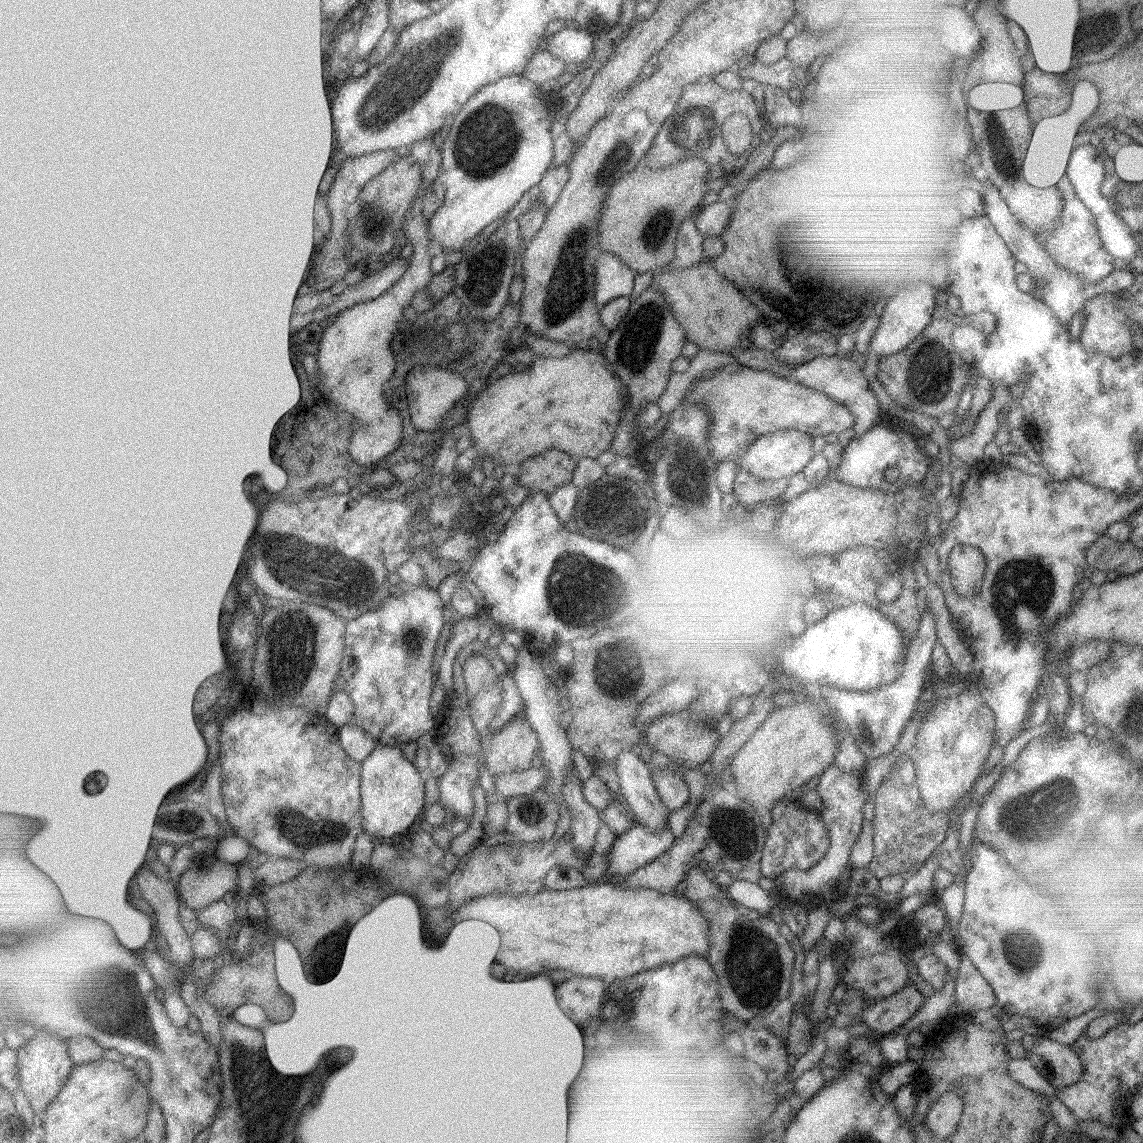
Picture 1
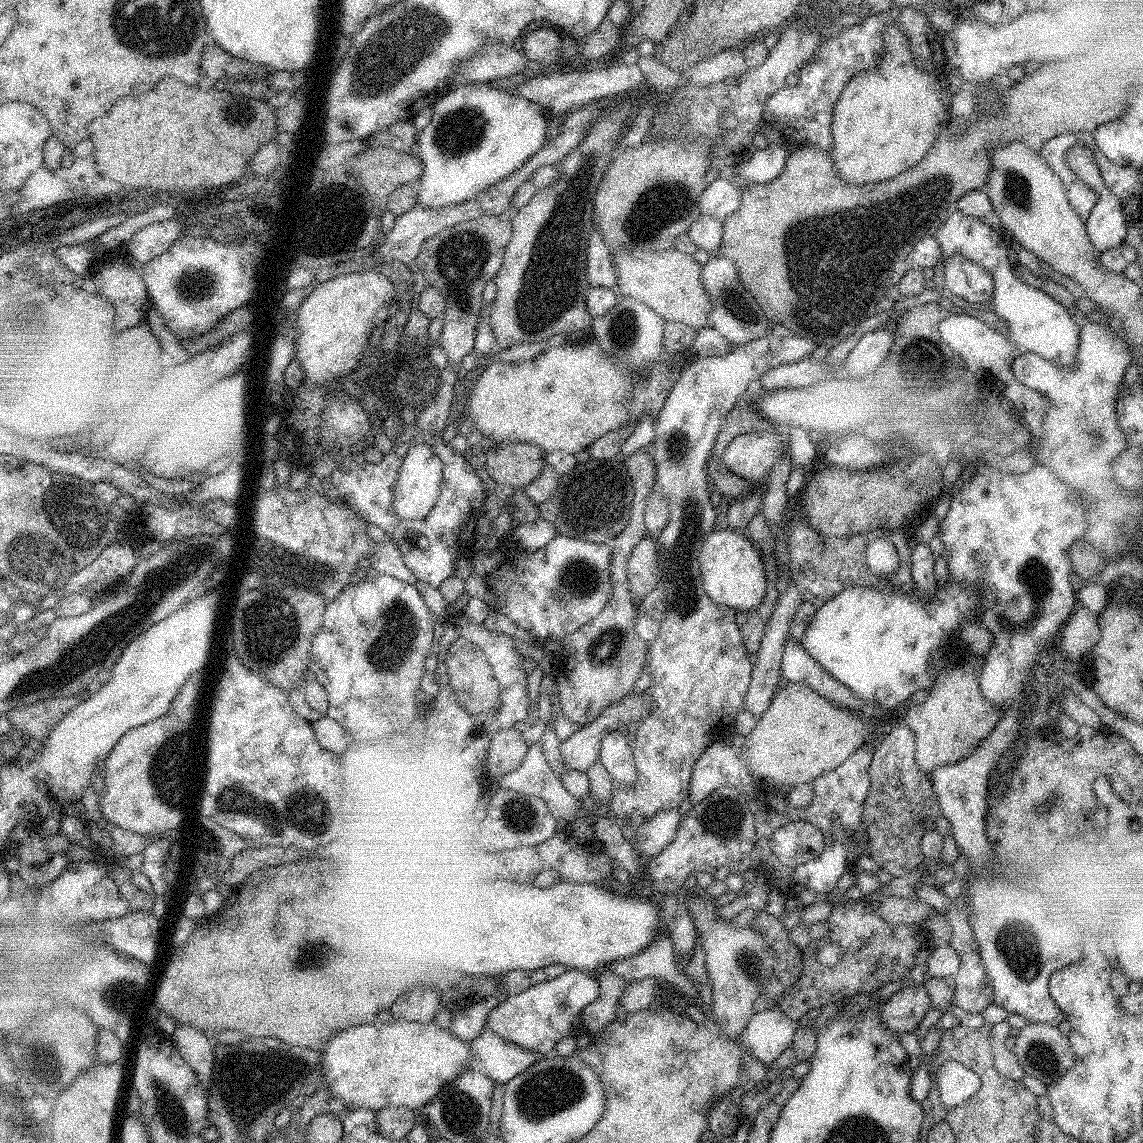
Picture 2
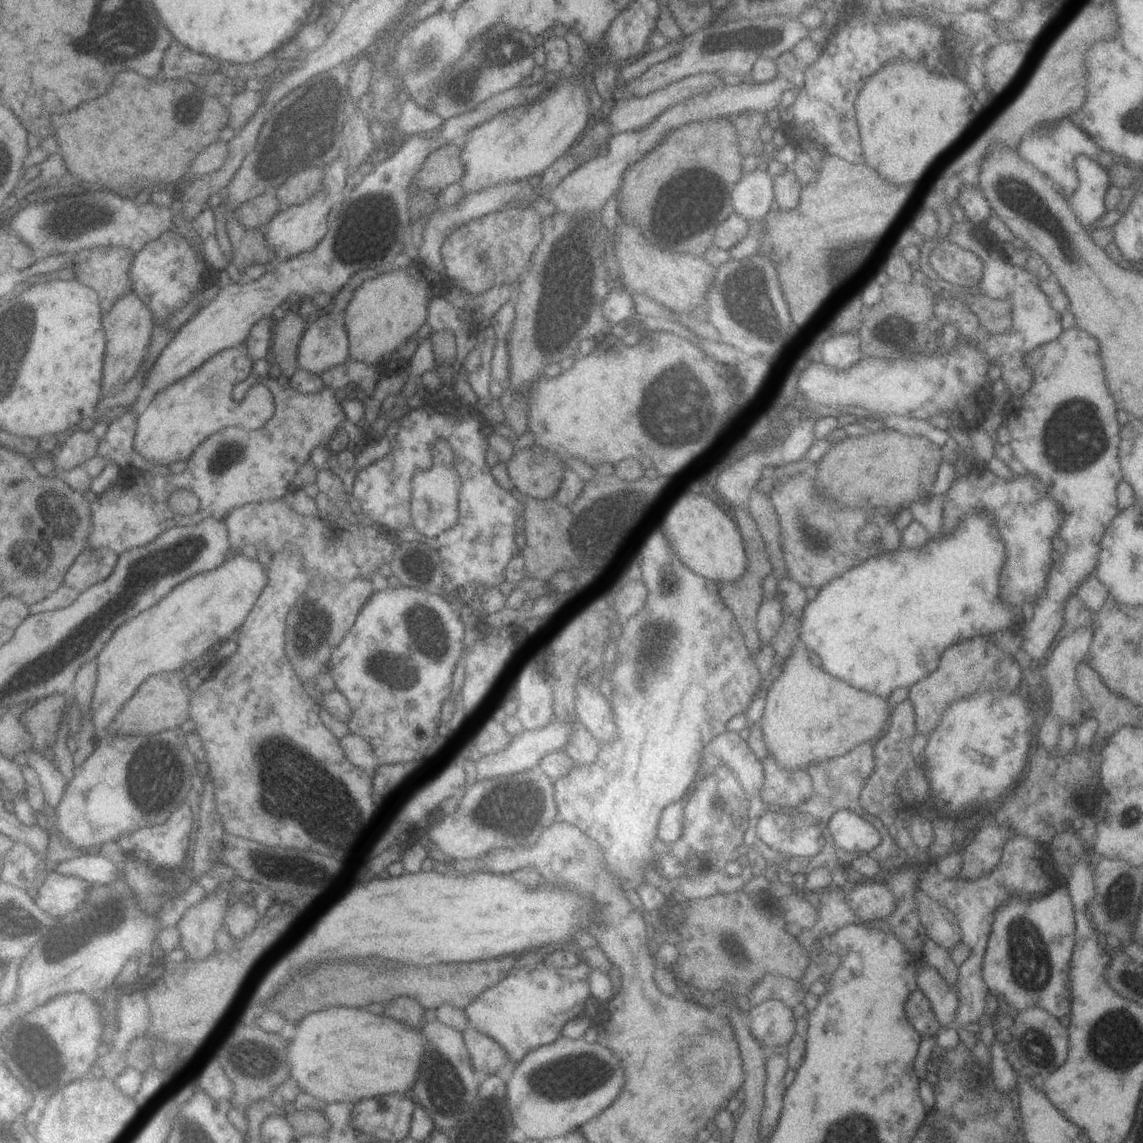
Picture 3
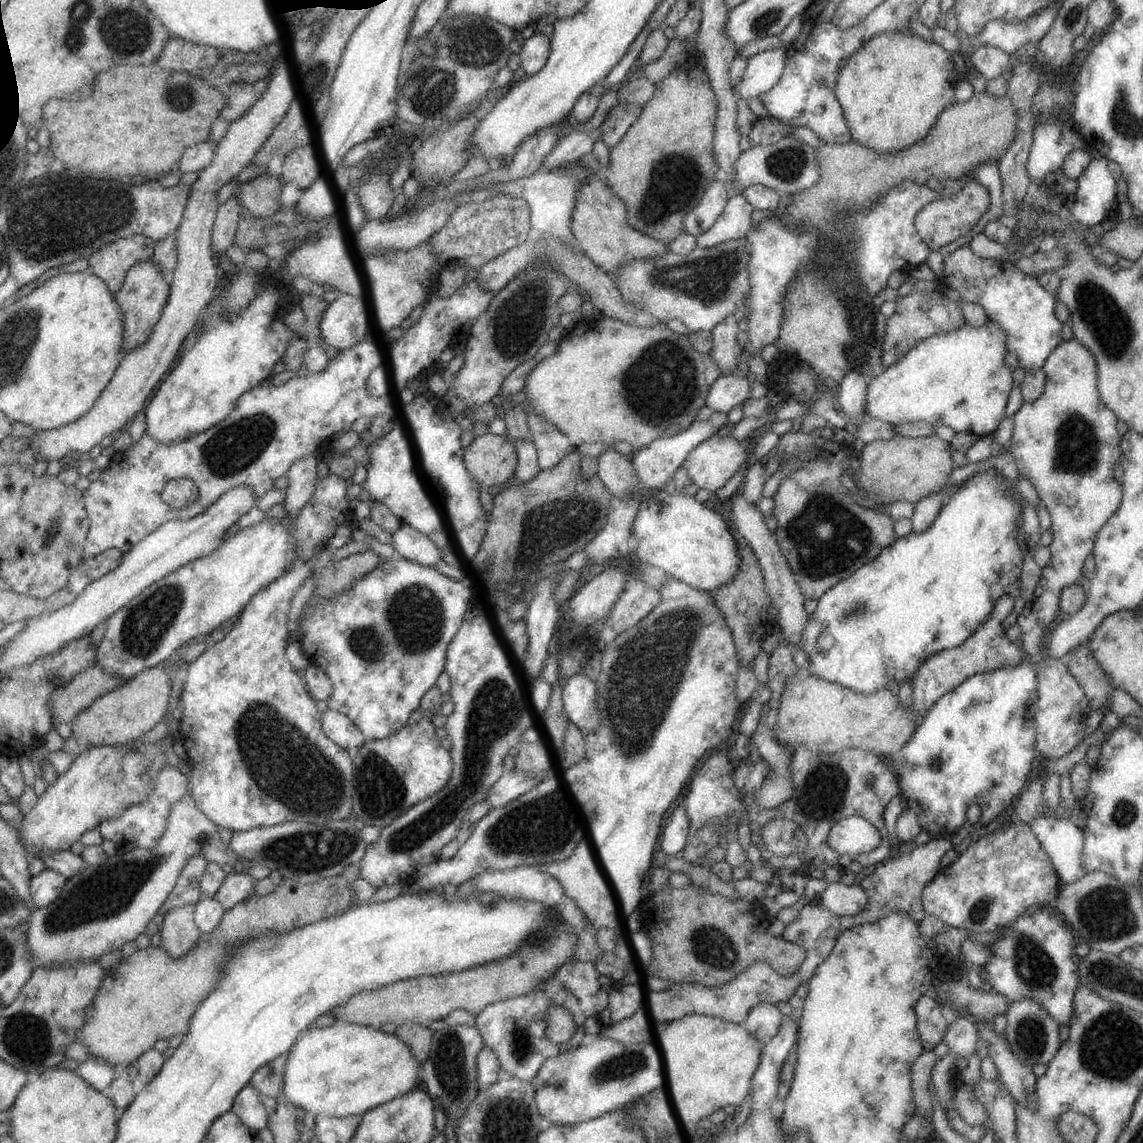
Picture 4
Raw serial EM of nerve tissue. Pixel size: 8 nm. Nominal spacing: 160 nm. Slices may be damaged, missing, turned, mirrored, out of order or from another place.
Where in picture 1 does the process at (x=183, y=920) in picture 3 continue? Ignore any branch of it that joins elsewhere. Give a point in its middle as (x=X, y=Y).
(x=208, y=879)

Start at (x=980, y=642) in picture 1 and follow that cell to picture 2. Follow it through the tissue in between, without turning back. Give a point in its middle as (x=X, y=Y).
(x=1007, y=535)

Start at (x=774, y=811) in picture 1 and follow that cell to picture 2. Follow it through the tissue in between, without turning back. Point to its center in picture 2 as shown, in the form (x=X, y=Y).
(x=797, y=842)

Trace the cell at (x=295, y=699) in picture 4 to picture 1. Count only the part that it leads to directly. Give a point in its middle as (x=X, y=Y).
(x=289, y=790)

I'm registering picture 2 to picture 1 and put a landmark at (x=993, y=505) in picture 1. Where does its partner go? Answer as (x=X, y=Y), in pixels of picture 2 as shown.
(x=990, y=504)

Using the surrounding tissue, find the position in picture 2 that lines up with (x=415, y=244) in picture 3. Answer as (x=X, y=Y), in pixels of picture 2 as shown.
(x=382, y=235)

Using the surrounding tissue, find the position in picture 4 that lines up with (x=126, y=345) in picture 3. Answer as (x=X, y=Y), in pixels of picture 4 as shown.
(x=134, y=339)

